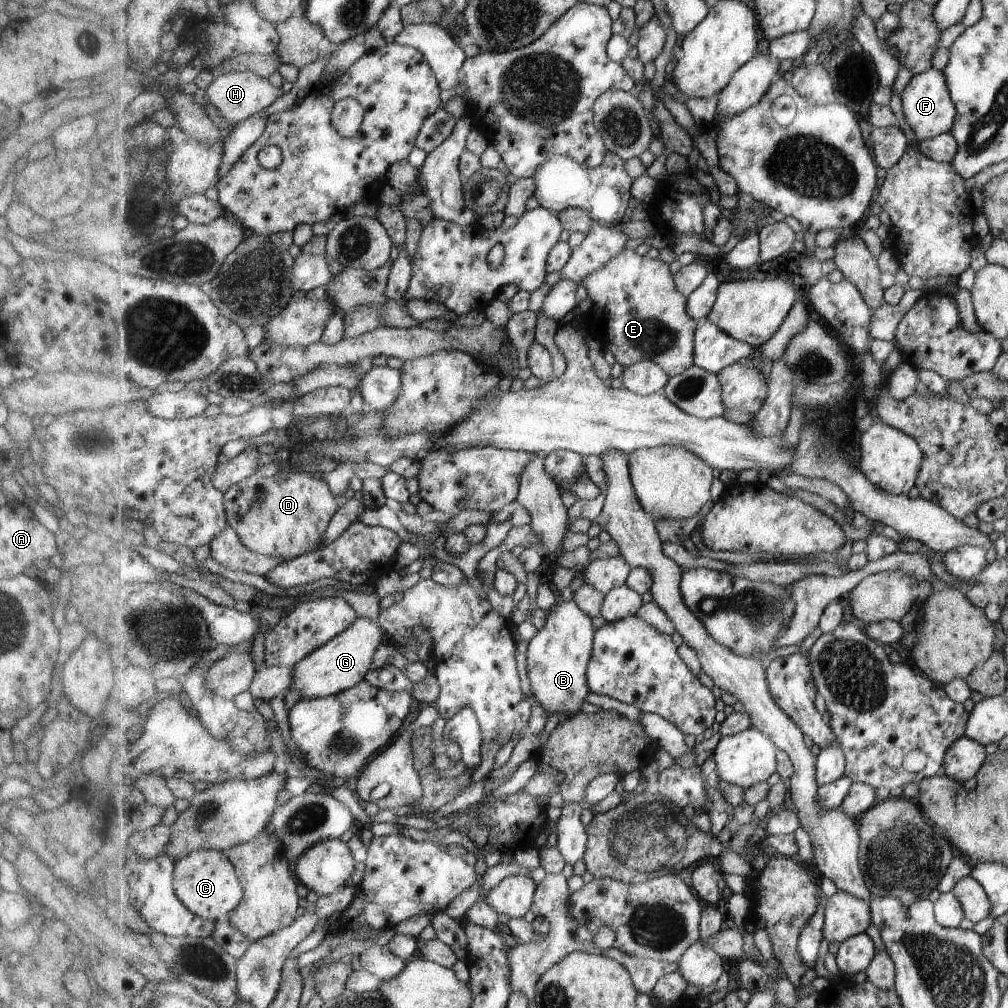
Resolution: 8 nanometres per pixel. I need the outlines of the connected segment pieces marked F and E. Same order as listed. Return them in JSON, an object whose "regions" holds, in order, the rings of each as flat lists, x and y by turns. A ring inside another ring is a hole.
{"regions":[[[932,68,927,72,914,75,907,88,901,93,901,100,905,121,920,142,952,132,957,109,948,89,948,82,941,70]],[[631,249,618,250,615,258,612,258,602,269,599,269,597,272,589,275,581,283,586,289,587,295,592,300,593,307,598,308,599,312,602,314,603,319,601,329,606,336,606,339,601,340,603,350,610,350,615,358,615,361,622,365,625,369,629,368,631,365,637,364,638,362,649,359,650,361,661,365,665,369,665,372,668,372,670,378,673,378,674,376,683,374,683,372,687,371,689,367,694,365,695,336,699,323,697,323,697,321,689,314,688,297,686,297,684,293,676,287,674,275,671,274,671,270,669,270,669,264,663,262,663,260,659,258,651,260,651,258,647,258,645,255,639,256]]]}

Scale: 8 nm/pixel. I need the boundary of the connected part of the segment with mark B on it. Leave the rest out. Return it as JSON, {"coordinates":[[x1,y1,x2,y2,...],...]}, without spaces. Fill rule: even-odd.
{"coordinates":[[575,600,559,601,549,613,546,626,528,642,527,676,534,699,549,714,561,714,565,719,581,710,591,689,588,683,588,664,596,631,591,616,581,610]]}

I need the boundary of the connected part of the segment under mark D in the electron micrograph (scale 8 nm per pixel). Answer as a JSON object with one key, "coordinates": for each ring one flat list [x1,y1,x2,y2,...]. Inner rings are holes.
{"coordinates":[[257,471,253,476,228,488,224,497,228,524,238,532,245,546,260,555,278,557,284,561,281,563,294,561,302,554,312,553,327,546,326,533,333,515,341,505,325,480,317,480,305,472,277,472,272,477,267,477]]}

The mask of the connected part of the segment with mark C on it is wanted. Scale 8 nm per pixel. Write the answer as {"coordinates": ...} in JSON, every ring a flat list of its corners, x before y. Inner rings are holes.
{"coordinates":[[198,850,176,862,174,889,185,906,204,919,219,920,234,911,244,898,244,886,236,866,227,853,216,850]]}

